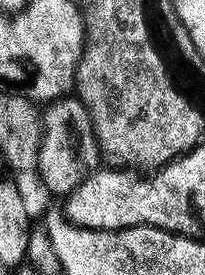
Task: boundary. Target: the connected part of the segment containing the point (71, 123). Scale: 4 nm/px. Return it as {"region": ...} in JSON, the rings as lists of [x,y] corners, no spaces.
{"region":[[[79,97],[55,98],[42,110],[42,136],[35,173],[40,174],[40,182],[52,194],[67,196],[91,176],[101,165],[100,145],[96,143],[90,112],[80,103]]]}

